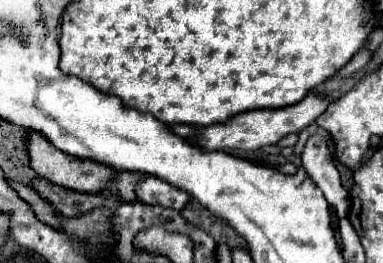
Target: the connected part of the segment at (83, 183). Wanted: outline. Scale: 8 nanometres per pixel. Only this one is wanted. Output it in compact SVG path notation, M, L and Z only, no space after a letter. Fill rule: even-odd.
M34 131L30 135L28 149L30 149L30 165L40 177L44 177L44 179L48 179L48 181L52 181L52 183L56 183L60 187L74 189L78 193L92 193L92 195L102 193L106 183L114 181L114 177L116 177L116 171L110 169L108 165L94 163L90 159L80 159L80 157L72 157L68 153L62 153L60 149L50 145L50 141L46 141L46 137L42 137L42 133L38 133L38 131Z

